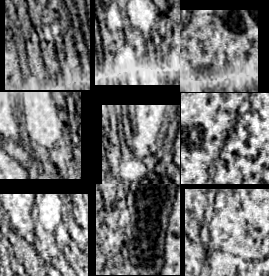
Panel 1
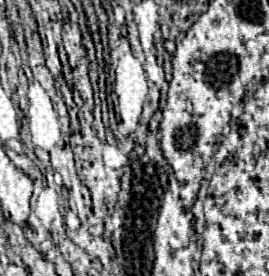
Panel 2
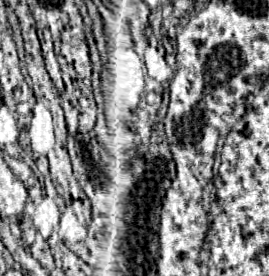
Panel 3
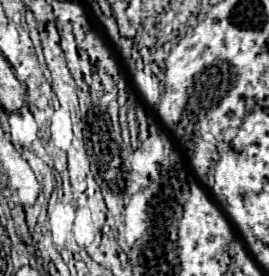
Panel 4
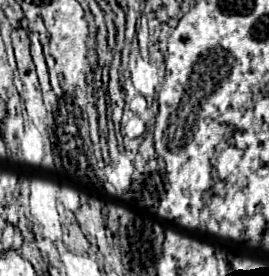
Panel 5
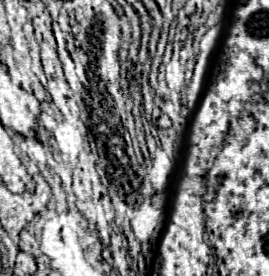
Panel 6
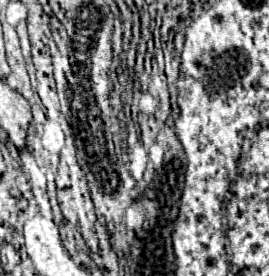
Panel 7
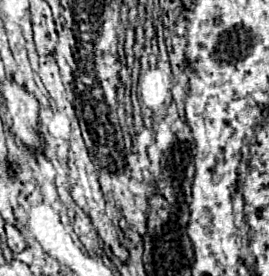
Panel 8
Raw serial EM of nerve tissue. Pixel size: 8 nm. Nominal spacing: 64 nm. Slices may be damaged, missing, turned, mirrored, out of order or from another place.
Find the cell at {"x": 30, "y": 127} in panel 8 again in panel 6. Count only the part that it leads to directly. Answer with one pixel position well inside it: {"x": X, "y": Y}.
{"x": 13, "y": 111}

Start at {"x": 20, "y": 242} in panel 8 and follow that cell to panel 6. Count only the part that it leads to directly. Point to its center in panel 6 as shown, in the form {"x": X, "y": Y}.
{"x": 25, "y": 263}

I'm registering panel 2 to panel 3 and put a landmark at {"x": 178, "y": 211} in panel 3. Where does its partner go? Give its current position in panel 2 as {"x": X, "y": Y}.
{"x": 177, "y": 217}

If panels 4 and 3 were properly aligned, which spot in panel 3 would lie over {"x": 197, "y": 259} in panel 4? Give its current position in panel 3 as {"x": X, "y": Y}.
{"x": 179, "y": 253}

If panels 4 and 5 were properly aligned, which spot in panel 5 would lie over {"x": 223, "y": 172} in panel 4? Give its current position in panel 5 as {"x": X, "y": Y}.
{"x": 222, "y": 156}

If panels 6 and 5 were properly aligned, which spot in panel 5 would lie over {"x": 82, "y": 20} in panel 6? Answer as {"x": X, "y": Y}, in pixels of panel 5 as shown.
{"x": 59, "y": 21}

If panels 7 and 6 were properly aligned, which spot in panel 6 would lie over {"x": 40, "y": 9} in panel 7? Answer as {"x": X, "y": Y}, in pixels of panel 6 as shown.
{"x": 48, "y": 11}

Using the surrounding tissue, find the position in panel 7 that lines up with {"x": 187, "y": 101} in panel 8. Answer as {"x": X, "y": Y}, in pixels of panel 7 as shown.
{"x": 184, "y": 120}

